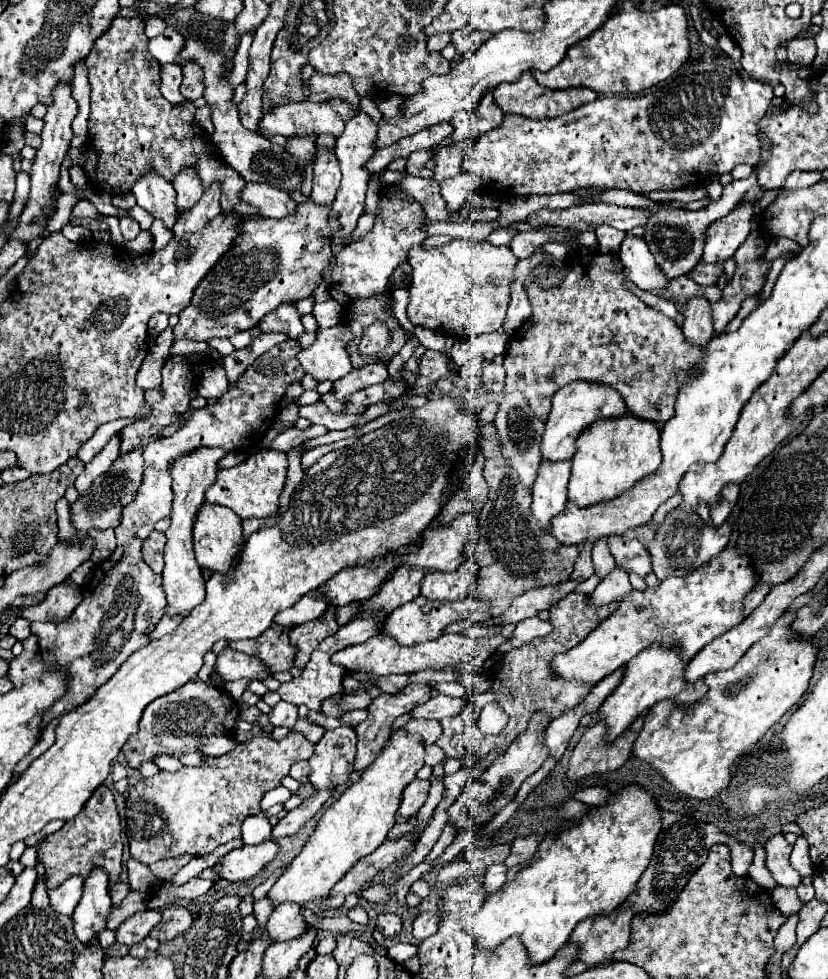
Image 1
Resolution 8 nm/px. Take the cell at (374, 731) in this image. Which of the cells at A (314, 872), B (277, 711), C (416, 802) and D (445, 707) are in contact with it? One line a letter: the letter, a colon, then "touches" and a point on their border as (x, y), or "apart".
A: touches (380, 751)
B: apart
C: apart
D: touches (421, 703)

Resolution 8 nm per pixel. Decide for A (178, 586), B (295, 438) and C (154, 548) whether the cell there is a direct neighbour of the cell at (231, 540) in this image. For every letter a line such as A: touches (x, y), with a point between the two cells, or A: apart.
A: touches (192, 538)
B: apart
C: apart

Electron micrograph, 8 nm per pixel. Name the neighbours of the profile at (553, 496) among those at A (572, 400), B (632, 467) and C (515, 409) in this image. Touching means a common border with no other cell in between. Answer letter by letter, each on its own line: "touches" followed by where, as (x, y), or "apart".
A: touches (555, 461)
B: touches (568, 480)
C: touches (536, 476)

